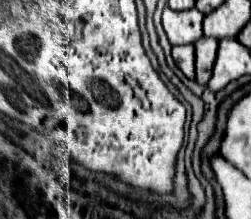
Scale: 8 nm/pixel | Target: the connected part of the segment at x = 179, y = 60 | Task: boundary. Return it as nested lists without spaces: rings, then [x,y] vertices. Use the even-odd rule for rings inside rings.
[[[180,46],[172,48],[172,58],[182,70],[186,78],[190,78],[190,70],[194,70],[194,46]]]

